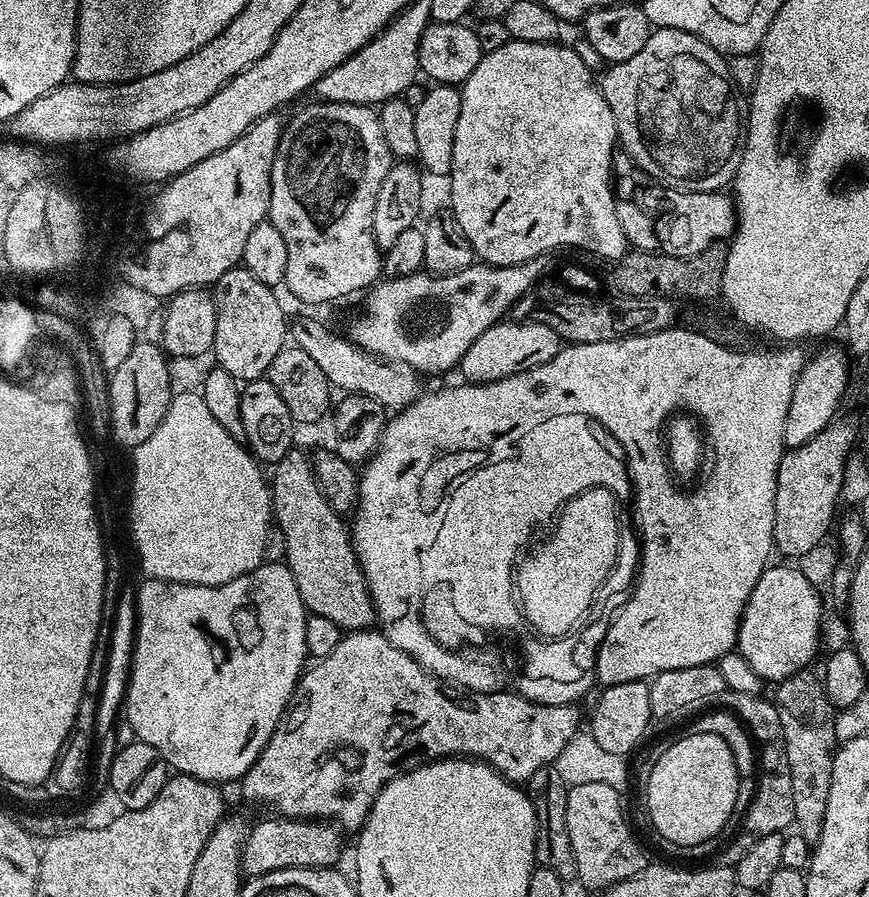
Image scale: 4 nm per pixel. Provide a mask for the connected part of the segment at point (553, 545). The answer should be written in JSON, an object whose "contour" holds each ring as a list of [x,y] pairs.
{"contour":[[[597,486],[580,492],[569,500],[555,517],[556,529],[553,530],[552,537],[537,552],[529,551],[519,565],[518,575],[515,577],[519,603],[524,603],[525,618],[543,637],[561,637],[562,630],[566,630],[566,626],[570,626],[570,622],[574,622],[574,618],[578,618],[578,614],[587,607],[587,600],[591,599],[595,585],[599,584],[605,574],[609,575],[617,567],[616,555],[620,552],[620,520],[616,517],[616,500],[608,491],[607,487]]]}

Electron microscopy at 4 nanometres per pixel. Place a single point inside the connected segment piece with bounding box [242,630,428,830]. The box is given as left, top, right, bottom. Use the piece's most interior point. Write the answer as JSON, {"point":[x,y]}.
{"point":[331,754]}

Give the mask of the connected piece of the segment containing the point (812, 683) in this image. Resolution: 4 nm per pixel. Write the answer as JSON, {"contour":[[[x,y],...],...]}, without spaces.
{"contour":[[[809,666],[798,670],[790,678],[779,681],[780,688],[774,695],[778,705],[778,715],[782,729],[782,743],[788,761],[790,774],[794,778],[795,823],[804,827],[804,832],[812,842],[820,839],[824,825],[826,802],[830,798],[832,767],[836,757],[836,716],[834,705],[828,698],[824,685],[824,670],[820,666]]]}

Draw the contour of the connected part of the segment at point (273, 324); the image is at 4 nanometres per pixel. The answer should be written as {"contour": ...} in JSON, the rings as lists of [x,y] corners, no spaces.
{"contour":[[[237,266],[231,268],[223,278],[218,281],[219,287],[224,287],[224,293],[219,293],[216,305],[216,329],[211,351],[216,352],[215,363],[225,368],[230,375],[240,382],[261,379],[267,373],[268,367],[278,358],[278,354],[286,347],[287,338],[290,336],[290,324],[284,317],[284,308],[275,296],[273,285],[262,282],[248,267]]]}

